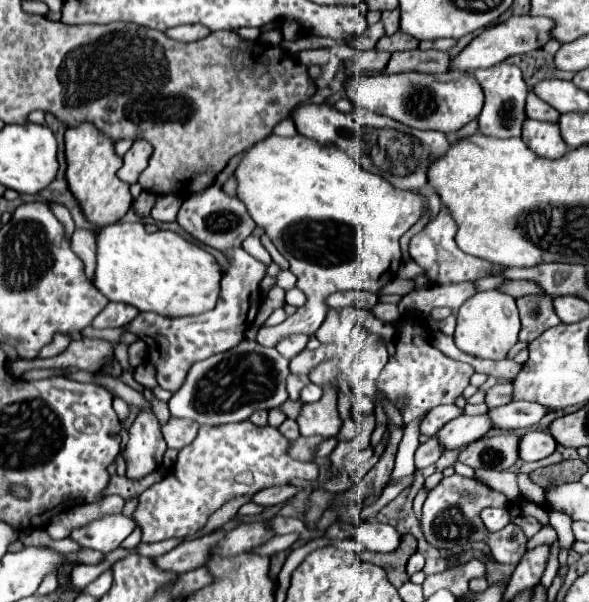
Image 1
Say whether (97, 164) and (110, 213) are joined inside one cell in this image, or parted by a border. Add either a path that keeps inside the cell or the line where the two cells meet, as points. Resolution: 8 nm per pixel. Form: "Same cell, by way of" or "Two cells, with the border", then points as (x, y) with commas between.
Same cell, by way of (89, 184), (108, 212)

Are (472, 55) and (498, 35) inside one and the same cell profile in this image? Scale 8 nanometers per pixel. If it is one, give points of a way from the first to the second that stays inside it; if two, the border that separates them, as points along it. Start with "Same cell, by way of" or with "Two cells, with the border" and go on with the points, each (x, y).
Same cell, by way of (477, 50)

